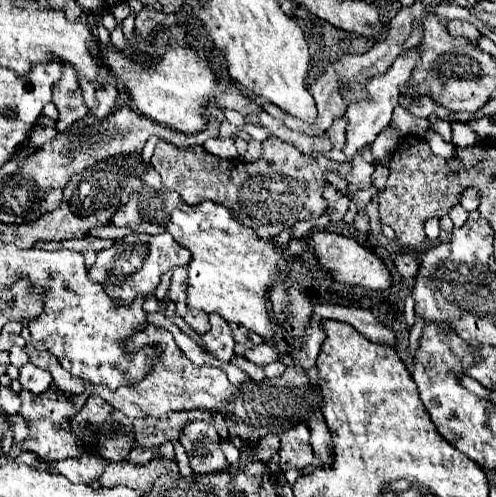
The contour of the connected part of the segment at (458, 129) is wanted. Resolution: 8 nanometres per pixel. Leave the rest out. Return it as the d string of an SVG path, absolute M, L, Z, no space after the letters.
M455 122L453 124L453 144L457 148L463 148L463 146L469 146L469 144L475 144L479 140L479 136L463 122Z

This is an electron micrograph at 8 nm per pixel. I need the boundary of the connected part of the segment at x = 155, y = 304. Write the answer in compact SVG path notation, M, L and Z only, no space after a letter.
M168 295L165 297L164 301L158 302L154 296L146 296L145 304L143 309L146 312L163 312L167 308L167 304L170 302Z

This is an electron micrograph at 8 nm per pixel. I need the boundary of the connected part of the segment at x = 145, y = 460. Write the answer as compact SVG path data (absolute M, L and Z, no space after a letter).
M155 446L155 448L133 448L133 450L129 452L127 460L133 462L133 464L143 466L143 464L149 464L149 460L153 460L153 458L157 458L157 456L161 456L157 446Z

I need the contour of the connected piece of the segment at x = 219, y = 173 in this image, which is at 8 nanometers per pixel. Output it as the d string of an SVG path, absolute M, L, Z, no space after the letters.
M277 138L263 142L263 154L255 162L241 158L223 160L205 152L201 146L187 150L169 142L157 142L151 166L159 172L163 188L175 190L185 204L195 206L205 200L223 204L245 226L253 226L261 238L273 238L299 220L321 216L327 210L323 198L323 188L329 184L327 174L339 172L339 162L325 156L303 156L297 148Z

